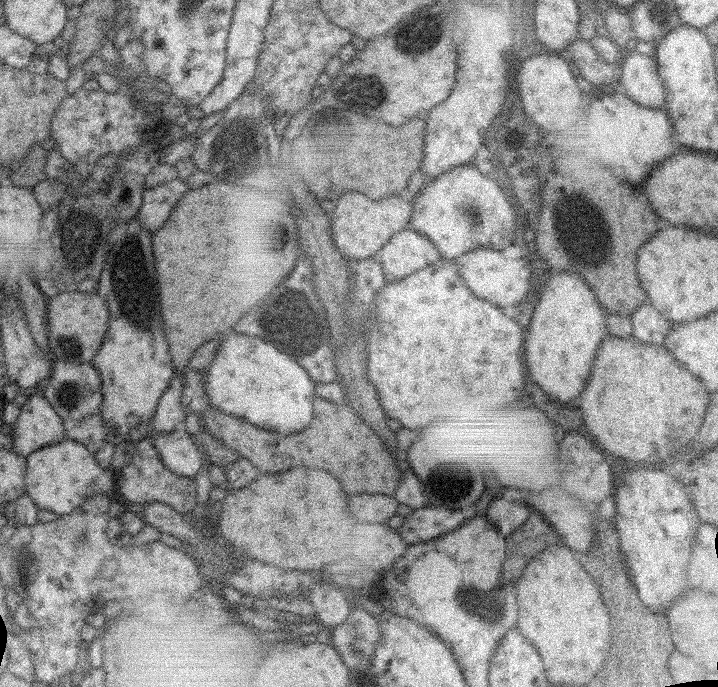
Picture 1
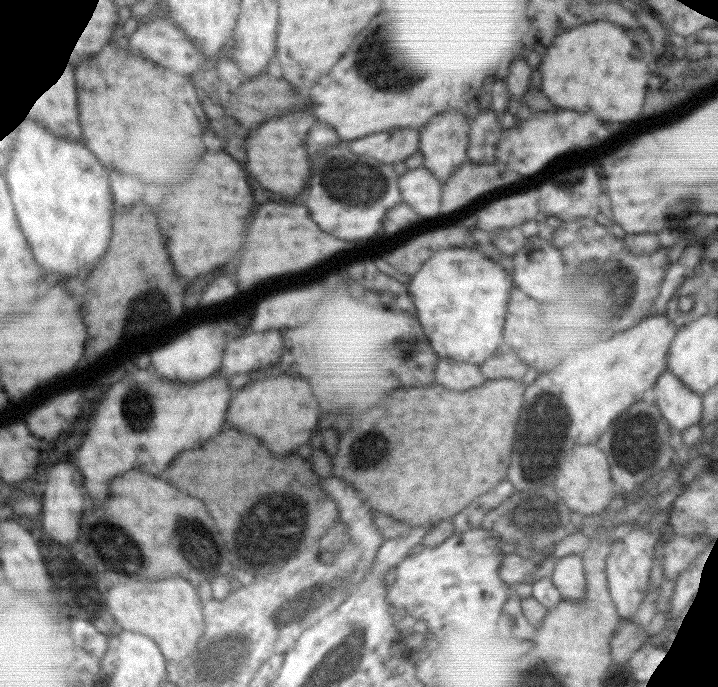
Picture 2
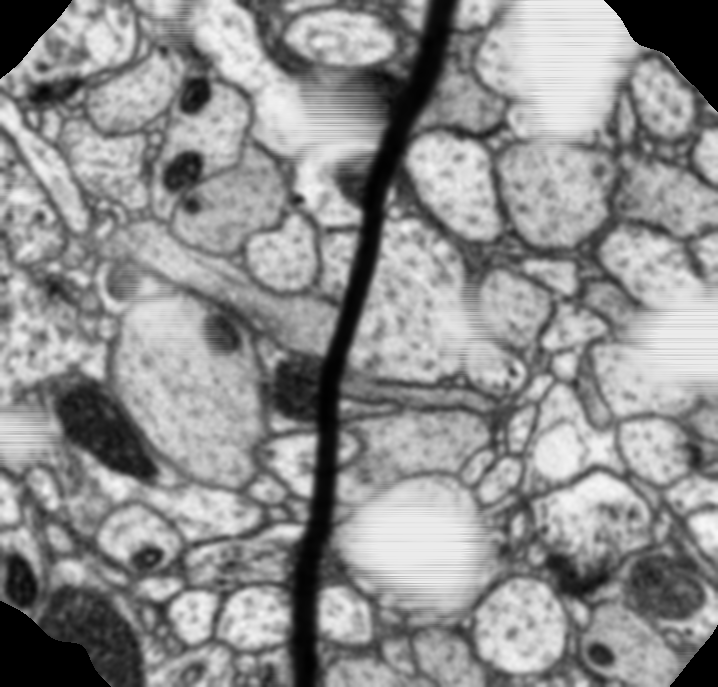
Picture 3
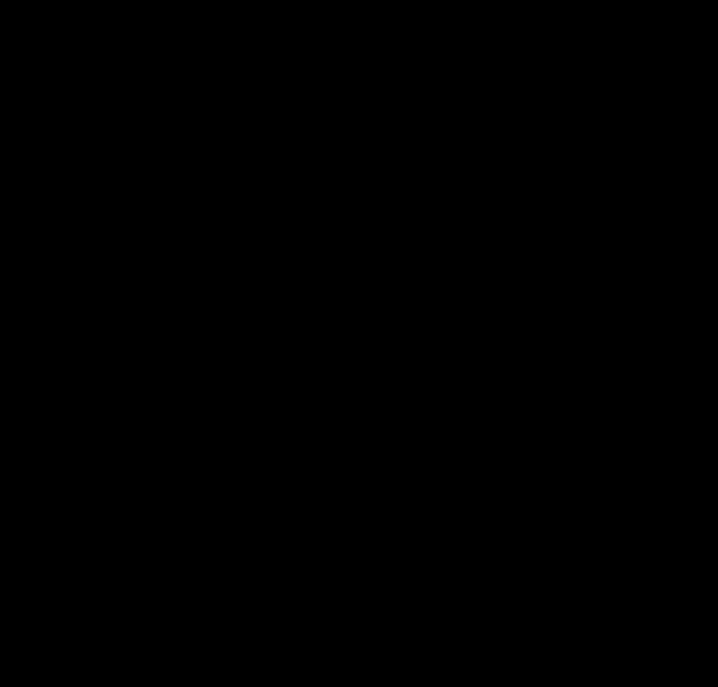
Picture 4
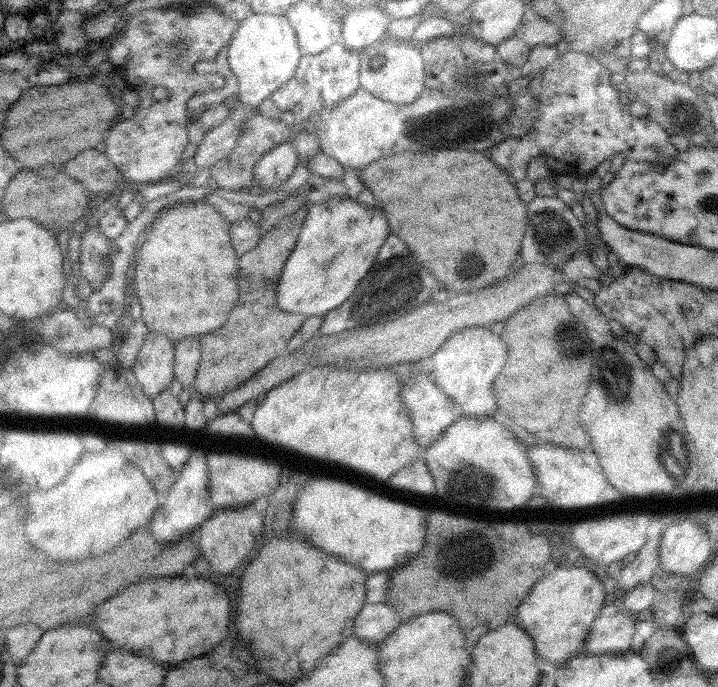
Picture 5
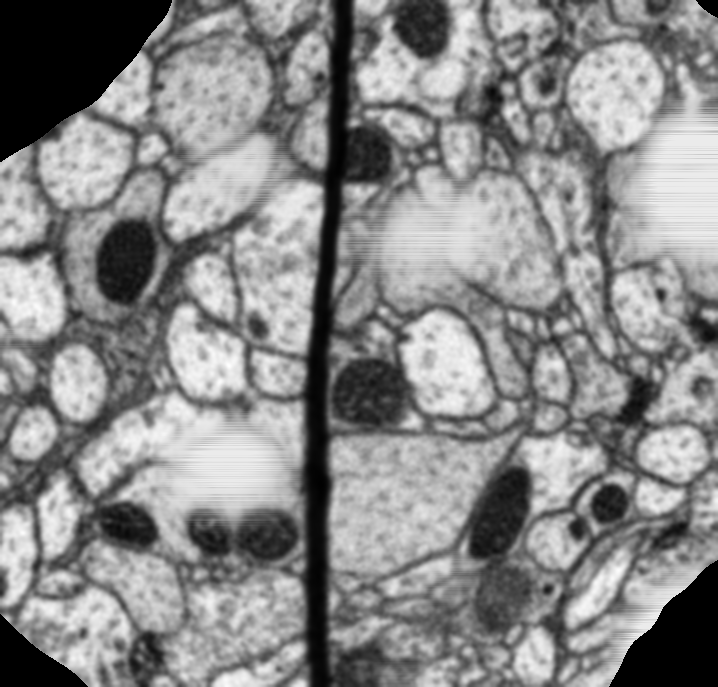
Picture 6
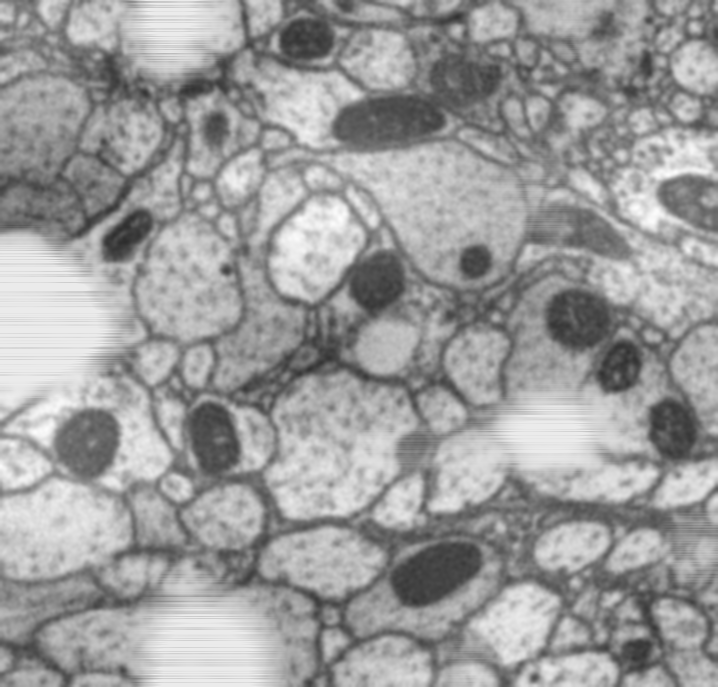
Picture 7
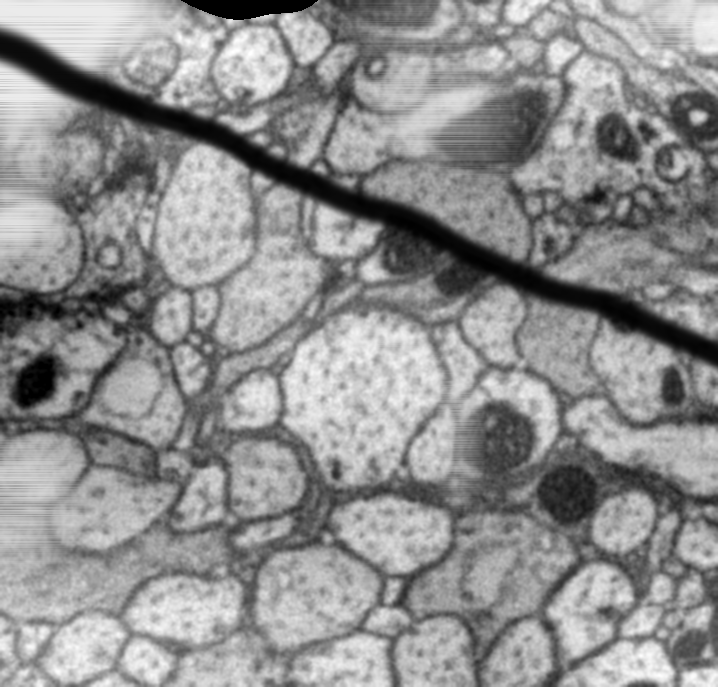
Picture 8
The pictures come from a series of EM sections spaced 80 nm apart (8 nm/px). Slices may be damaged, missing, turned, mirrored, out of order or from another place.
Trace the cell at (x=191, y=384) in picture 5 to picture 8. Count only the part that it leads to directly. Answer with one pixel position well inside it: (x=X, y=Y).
(x=207, y=301)

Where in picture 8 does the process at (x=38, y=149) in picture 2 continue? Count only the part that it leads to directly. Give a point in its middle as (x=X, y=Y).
(x=437, y=663)

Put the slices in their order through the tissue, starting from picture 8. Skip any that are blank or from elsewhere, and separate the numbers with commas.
8, 3, 5, 1, 6, 7, 2

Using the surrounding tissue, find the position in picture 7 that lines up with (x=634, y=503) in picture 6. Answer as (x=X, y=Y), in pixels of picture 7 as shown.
(x=287, y=21)

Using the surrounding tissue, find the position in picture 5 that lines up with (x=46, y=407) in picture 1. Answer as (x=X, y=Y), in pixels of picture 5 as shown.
(x=323, y=39)

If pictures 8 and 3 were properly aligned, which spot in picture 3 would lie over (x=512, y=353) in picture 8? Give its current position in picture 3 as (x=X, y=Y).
(x=285, y=222)

